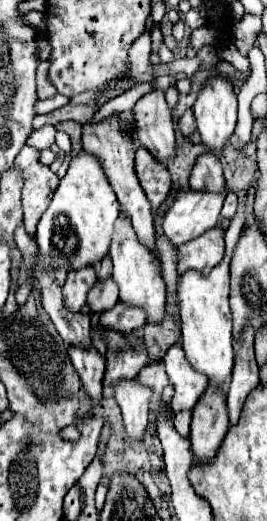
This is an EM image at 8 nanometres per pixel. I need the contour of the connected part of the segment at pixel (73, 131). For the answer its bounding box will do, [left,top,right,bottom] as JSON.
[56,121,82,156]

